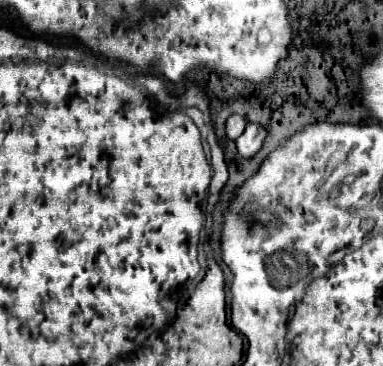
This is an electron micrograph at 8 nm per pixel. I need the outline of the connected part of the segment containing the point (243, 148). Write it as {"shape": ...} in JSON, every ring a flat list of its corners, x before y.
{"shape":[[247,124,245,132,235,140,239,154,241,154,243,158,251,158,251,156,261,148,265,136,267,136,265,128,261,128,259,124]]}

